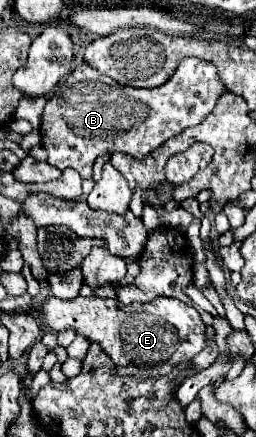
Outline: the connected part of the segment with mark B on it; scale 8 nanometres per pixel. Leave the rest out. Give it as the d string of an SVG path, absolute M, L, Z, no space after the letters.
M184 58L178 70L172 74L172 78L154 90L130 88L122 84L118 90L118 82L100 74L92 66L86 66L86 62L82 62L66 80L58 84L56 92L48 98L44 108L40 134L42 134L42 146L48 150L48 164L52 164L58 170L74 168L82 178L90 178L92 166L98 156L122 152L126 156L132 156L134 160L142 160L146 158L146 154L162 146L162 142L174 138L178 132L200 124L206 118L206 114L214 110L218 98L224 92L226 86L222 86L222 80L218 78L214 64L198 58Z

